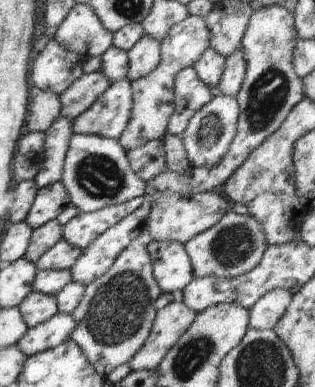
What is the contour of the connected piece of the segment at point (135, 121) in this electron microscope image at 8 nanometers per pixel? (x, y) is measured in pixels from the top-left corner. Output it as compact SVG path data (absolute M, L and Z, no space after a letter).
M188 16L182 23L174 25L166 33L161 41L161 55L158 67L146 77L131 81L132 84L132 109L130 121L120 135L118 143L124 151L132 151L142 147L152 140L162 140L166 133L168 121L174 111L173 101L175 98L174 81L176 74L183 69L193 66L200 59L200 56L208 49L210 41L210 30L206 20L202 17Z

